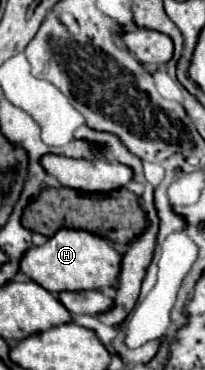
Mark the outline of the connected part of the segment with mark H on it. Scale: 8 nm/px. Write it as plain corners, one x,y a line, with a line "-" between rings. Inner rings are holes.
59,230
53,238
33,233
34,245
21,260
21,272
33,278
37,284
49,292
67,292
67,290
103,290
115,288
119,282
123,254
117,252
107,238
85,230

